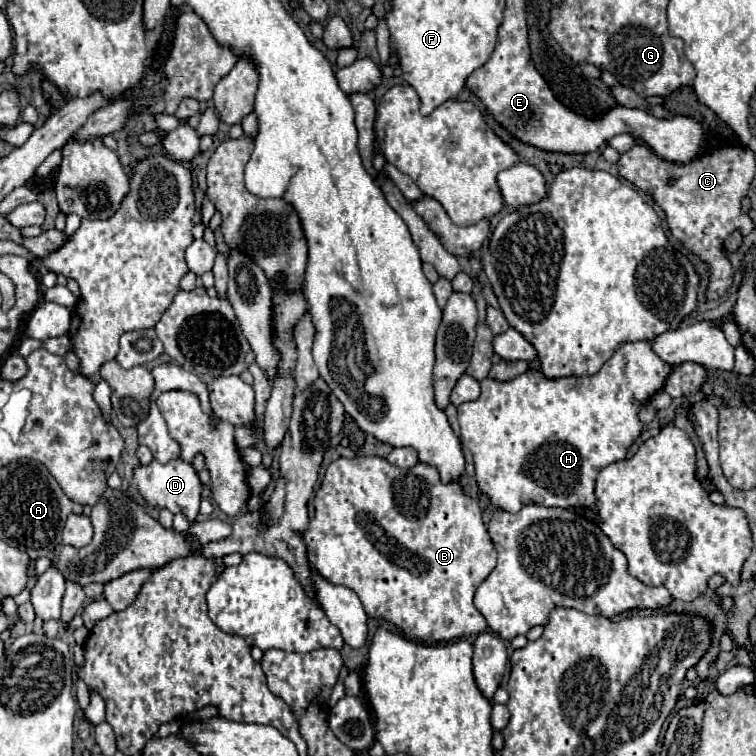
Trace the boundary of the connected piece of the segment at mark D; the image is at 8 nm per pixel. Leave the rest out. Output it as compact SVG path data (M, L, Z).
M152 460L150 464L138 464L132 470L132 480L148 506L158 508L158 510L168 508L172 514L184 514L190 524L196 522L202 484L200 484L200 478L194 472L192 464L188 464L184 460L170 460L168 464L160 464L158 460Z

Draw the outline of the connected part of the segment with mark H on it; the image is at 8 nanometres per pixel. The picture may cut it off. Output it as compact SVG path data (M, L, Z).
M648 340L626 342L594 376L570 376L570 378L546 378L540 370L530 368L526 374L516 376L510 382L498 382L486 378L480 382L482 394L474 402L458 406L458 422L462 446L474 456L478 486L494 506L506 512L518 512L526 504L544 504L560 508L592 506L594 480L598 472L622 460L640 436L638 408L652 398L664 386L666 376L672 372L670 364L664 364L650 348Z

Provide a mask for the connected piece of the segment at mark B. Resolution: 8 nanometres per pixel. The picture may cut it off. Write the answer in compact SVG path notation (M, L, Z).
M360 456L360 458L338 458L334 460L324 474L324 480L320 484L320 490L314 496L314 516L308 522L308 528L302 532L302 540L308 550L308 560L314 564L314 568L332 584L342 584L352 588L366 614L372 618L384 618L398 626L408 638L418 638L426 642L448 642L454 638L464 638L468 634L480 634L480 624L486 624L484 616L480 610L474 606L474 592L476 588L490 576L492 568L496 568L496 548L488 536L488 530L482 520L482 512L476 500L464 494L460 484L442 484L440 476L434 466L428 464L416 464L408 470L392 466L386 458L376 458L376 456Z

